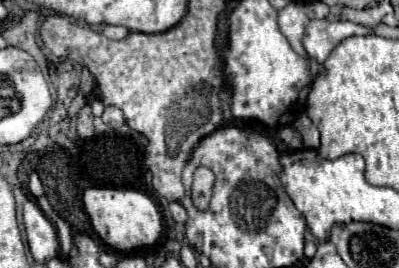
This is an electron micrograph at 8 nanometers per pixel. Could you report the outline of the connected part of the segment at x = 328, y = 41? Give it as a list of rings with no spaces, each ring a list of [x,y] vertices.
[[[312,19],[306,25],[304,49],[312,59],[324,63],[326,57],[330,55],[330,51],[334,49],[334,45],[338,45],[340,41],[344,41],[344,39],[348,39],[352,35],[374,35],[374,31],[370,31],[364,25],[350,23],[350,21]]]

